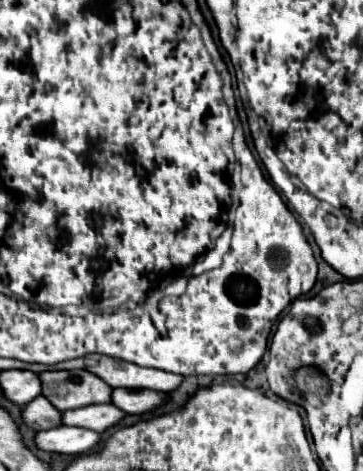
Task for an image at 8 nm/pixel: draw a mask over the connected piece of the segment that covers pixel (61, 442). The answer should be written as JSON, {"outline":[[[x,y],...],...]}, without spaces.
{"outline":[[[57,426],[35,434],[35,446],[39,450],[57,454],[85,454],[93,450],[97,442],[99,442],[97,432],[73,426]]]}

